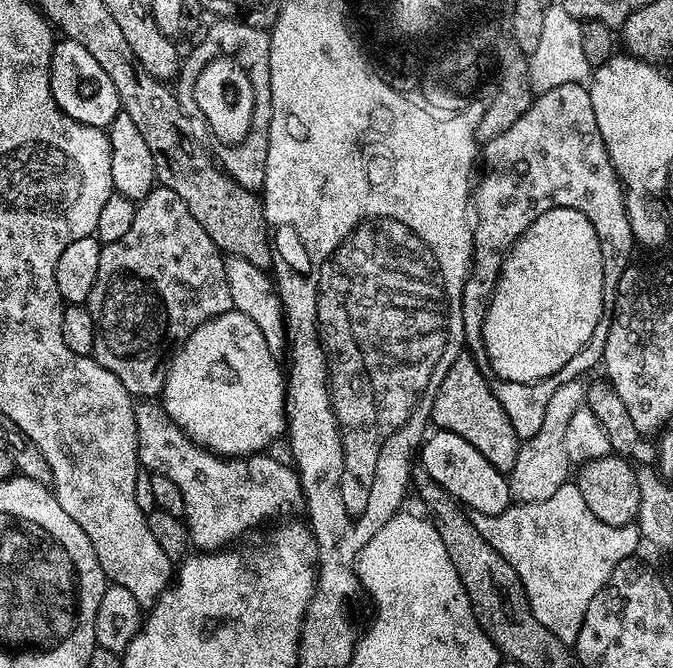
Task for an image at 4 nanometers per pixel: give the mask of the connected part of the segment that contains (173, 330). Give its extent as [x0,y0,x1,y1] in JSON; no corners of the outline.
[86,186,233,398]

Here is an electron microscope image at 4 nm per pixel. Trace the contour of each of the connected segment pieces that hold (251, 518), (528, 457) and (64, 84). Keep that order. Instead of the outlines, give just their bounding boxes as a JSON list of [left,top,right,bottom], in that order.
[[136,402,305,552],[508,378,586,504],[50,38,121,129]]

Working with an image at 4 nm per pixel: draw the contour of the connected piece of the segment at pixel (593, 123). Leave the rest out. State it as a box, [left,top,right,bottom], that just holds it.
[462,83,634,369]

